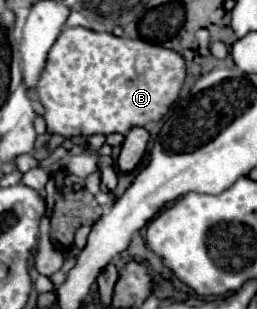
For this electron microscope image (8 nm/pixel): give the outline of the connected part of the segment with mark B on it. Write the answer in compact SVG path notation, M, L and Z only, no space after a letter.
M65 28L49 50L45 70L41 74L37 94L43 104L43 116L47 120L49 134L71 136L93 136L93 134L127 134L135 126L145 126L149 122L161 120L171 104L179 99L186 78L184 58L175 51L141 38L119 38L115 34L93 32L87 28Z

